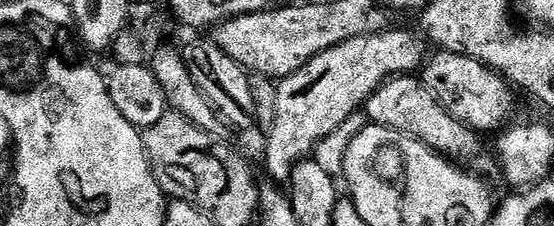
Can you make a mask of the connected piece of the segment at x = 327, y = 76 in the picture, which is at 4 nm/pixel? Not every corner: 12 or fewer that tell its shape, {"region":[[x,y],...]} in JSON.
{"region":[[349,38],[278,81],[267,172],[290,181],[345,118],[424,63],[424,41]]}

